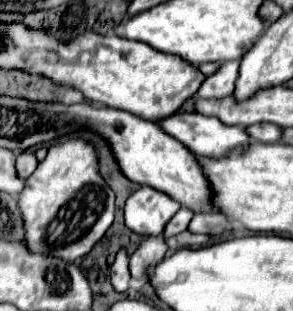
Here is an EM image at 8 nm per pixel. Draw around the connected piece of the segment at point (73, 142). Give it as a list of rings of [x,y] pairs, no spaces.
[[[69,138],[65,142],[53,144],[47,152],[47,158],[25,180],[25,188],[19,194],[19,208],[27,230],[25,240],[29,250],[51,254],[67,262],[75,262],[77,258],[89,254],[91,248],[103,238],[115,216],[115,194],[99,172],[97,148],[83,138]]]

